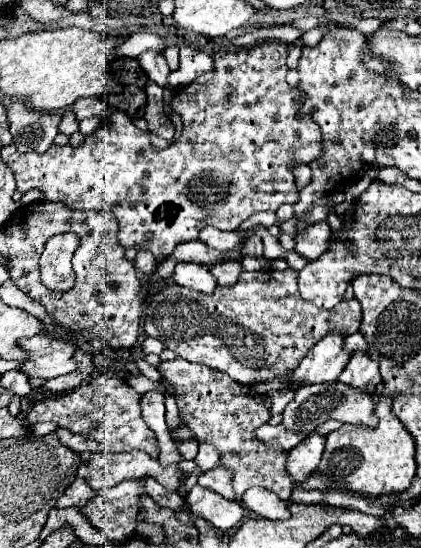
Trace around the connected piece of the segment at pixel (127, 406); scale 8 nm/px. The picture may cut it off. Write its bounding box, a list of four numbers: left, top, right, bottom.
[28,375,158,459]

